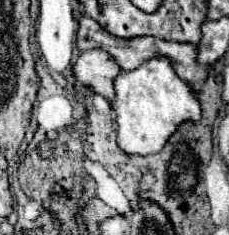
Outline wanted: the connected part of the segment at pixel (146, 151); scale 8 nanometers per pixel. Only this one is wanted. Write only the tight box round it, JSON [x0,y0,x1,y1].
[111,57,201,155]

